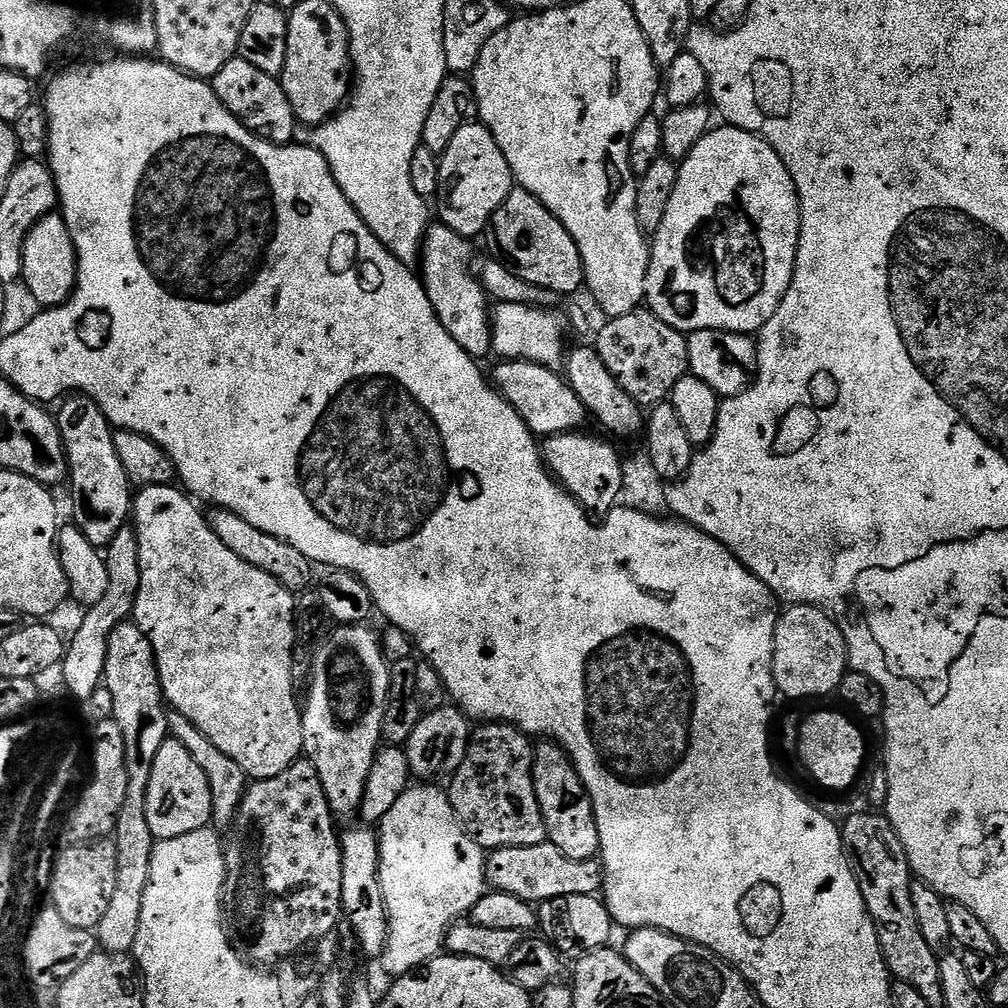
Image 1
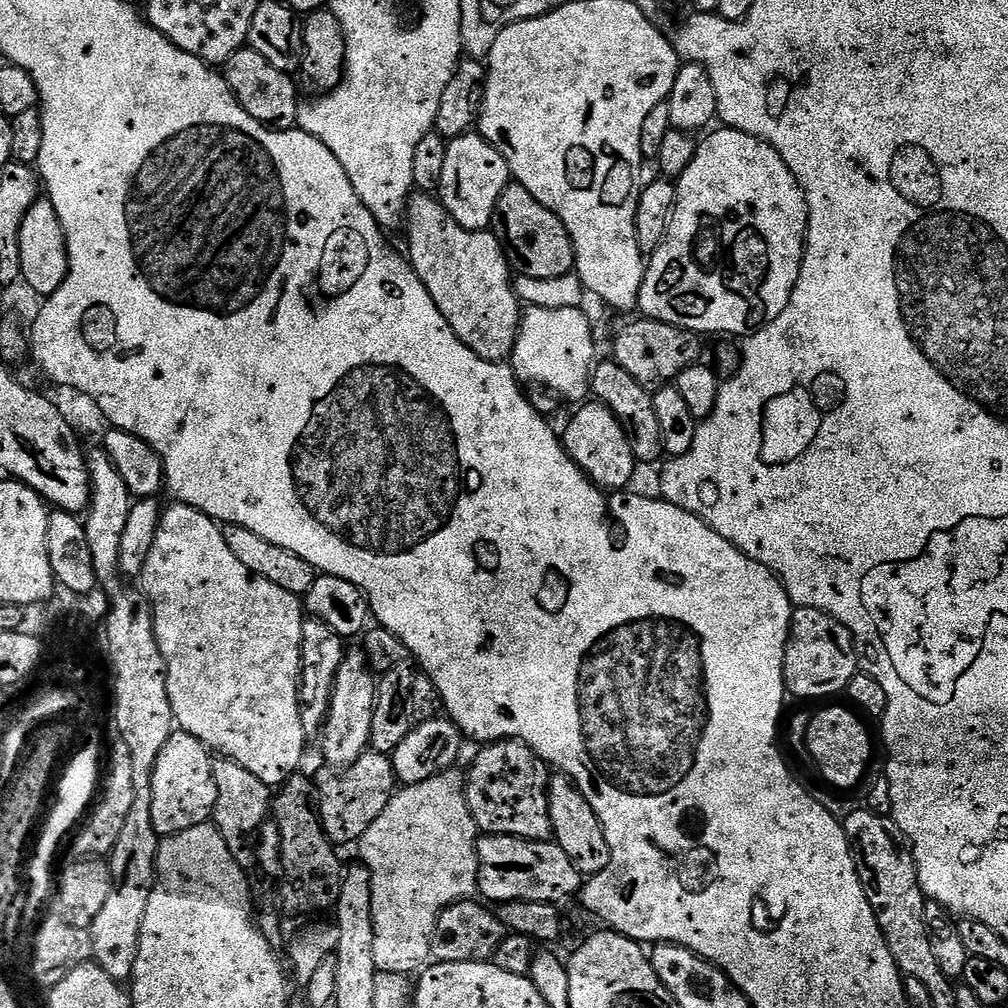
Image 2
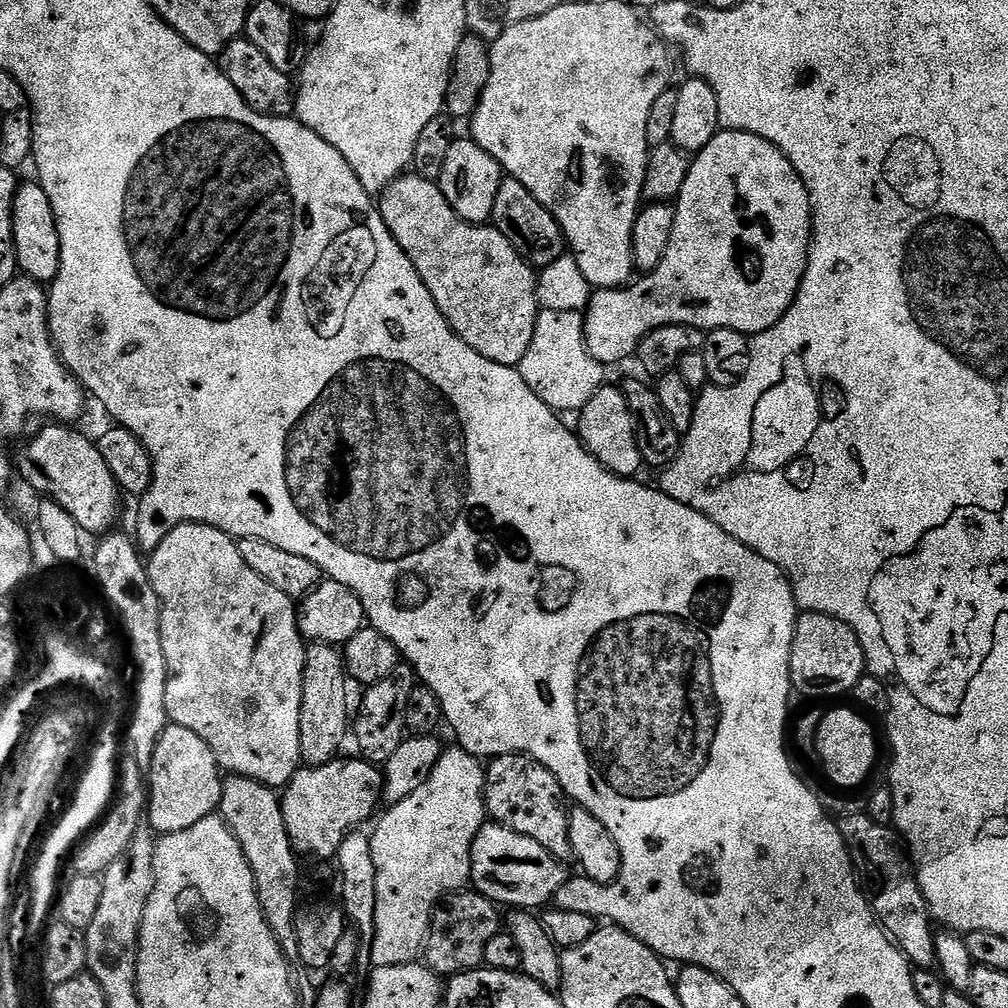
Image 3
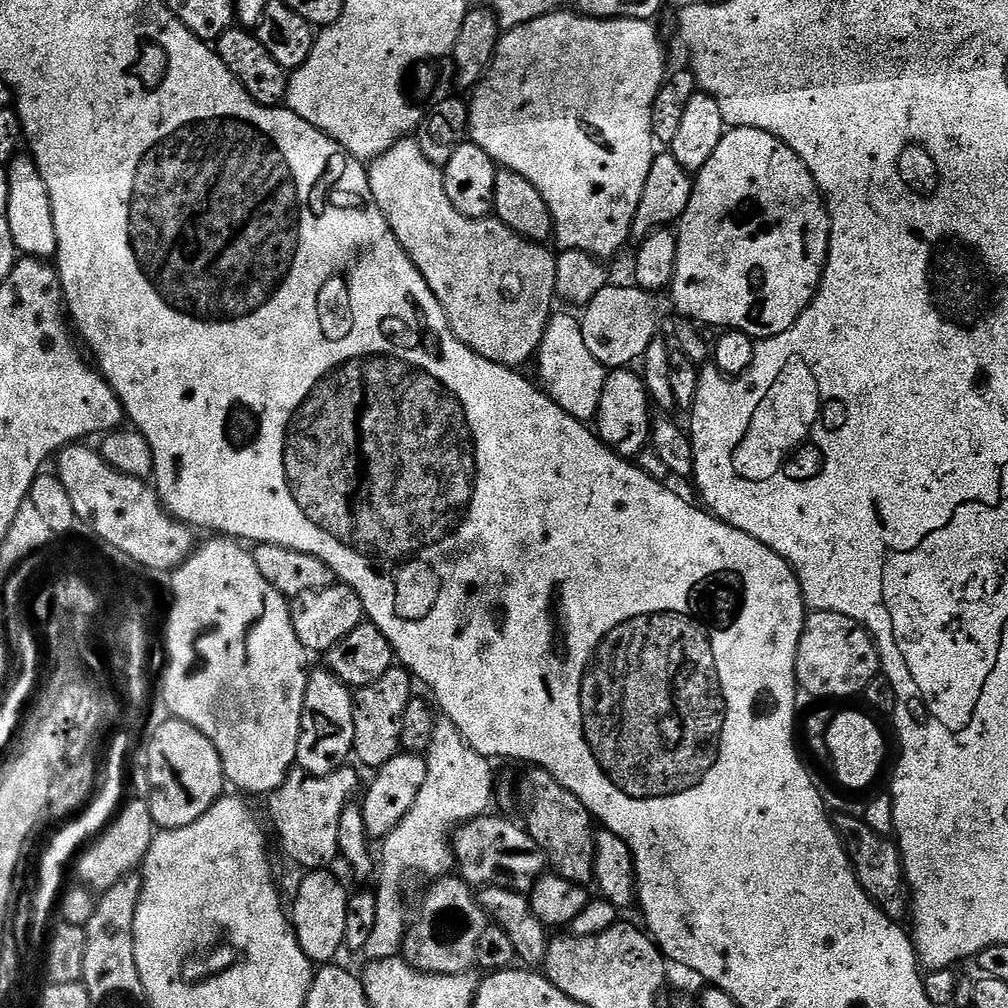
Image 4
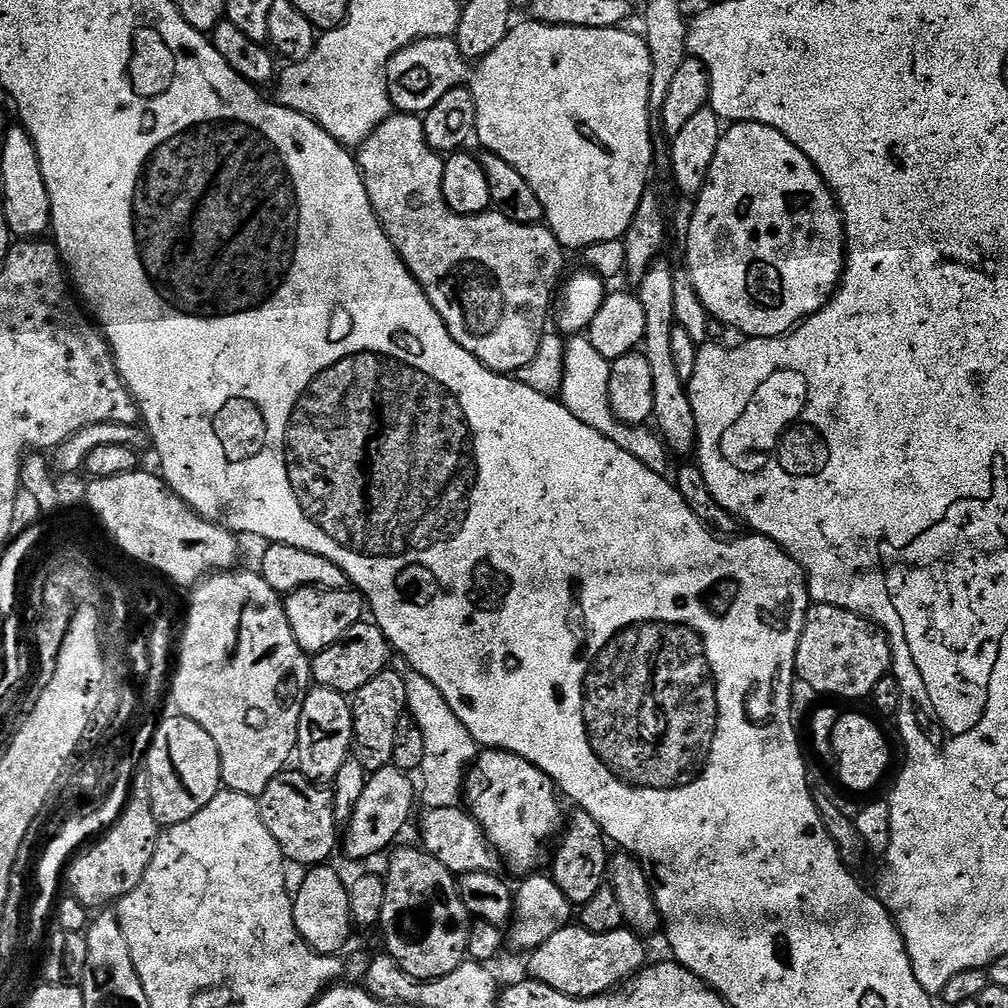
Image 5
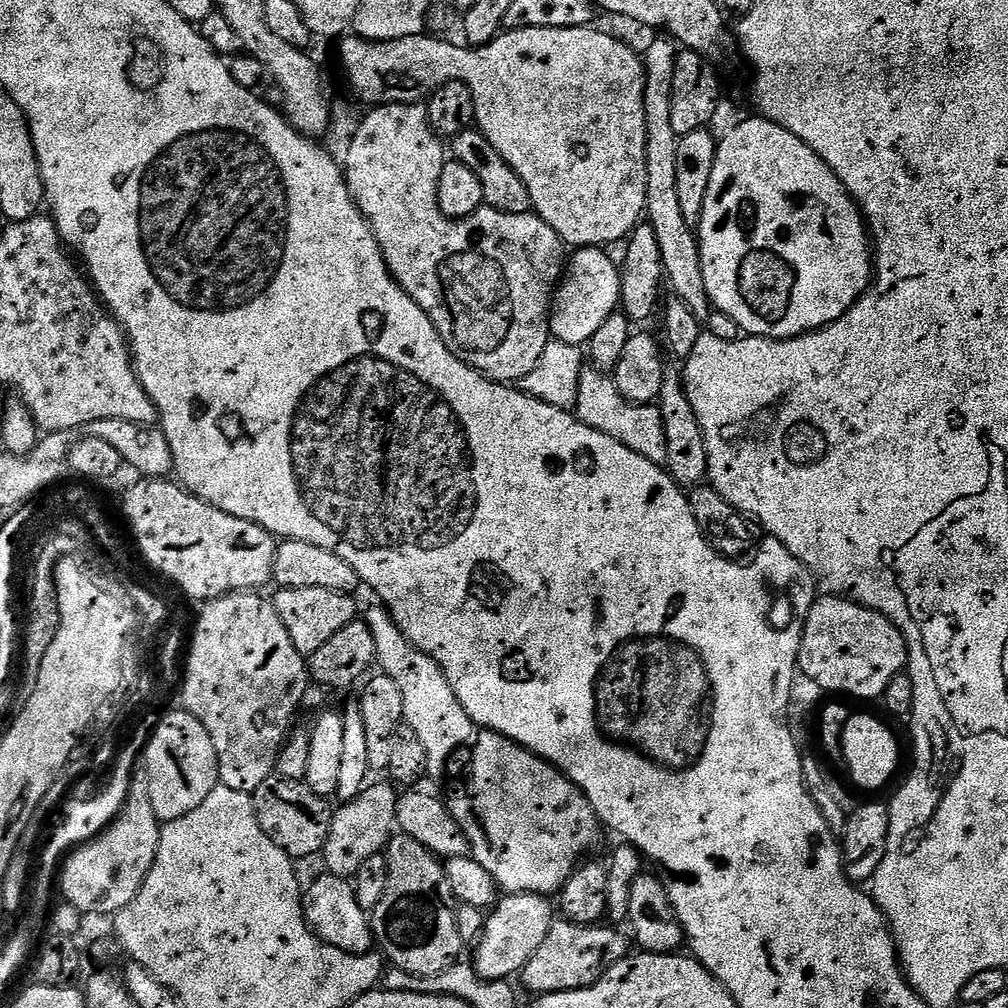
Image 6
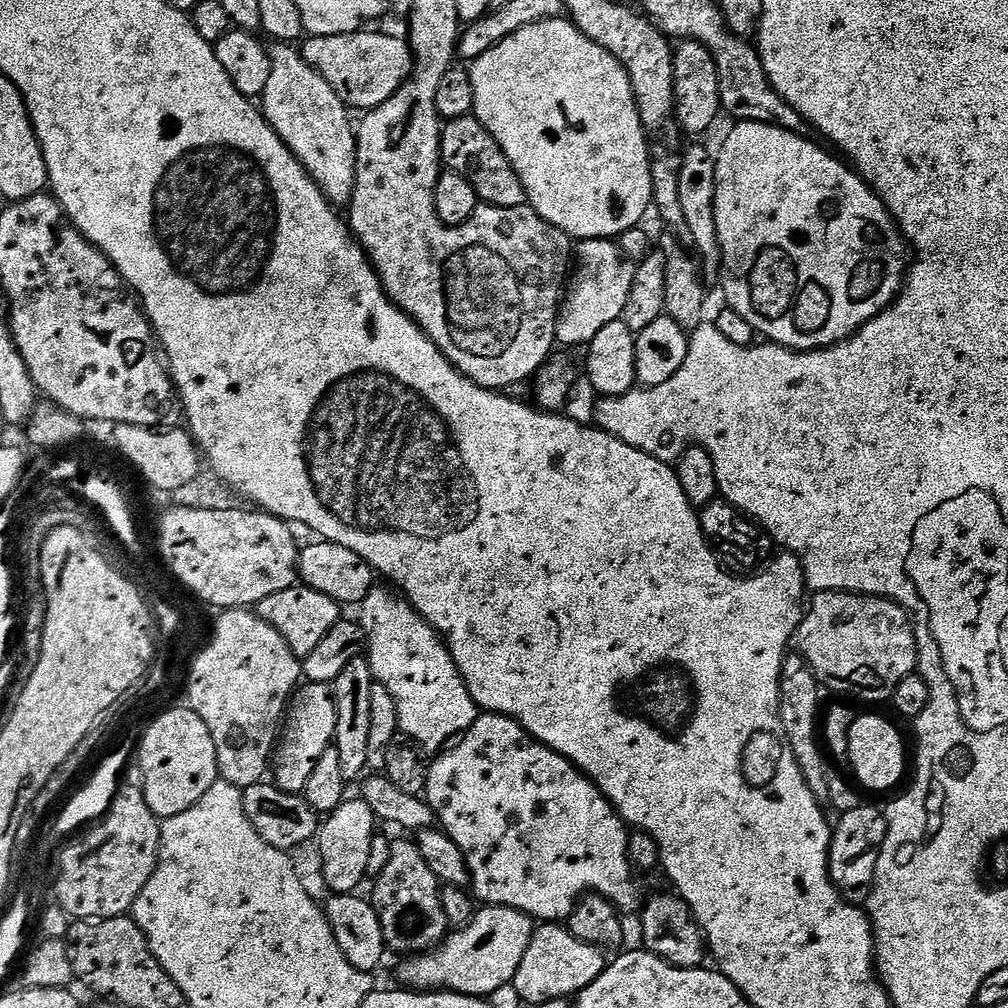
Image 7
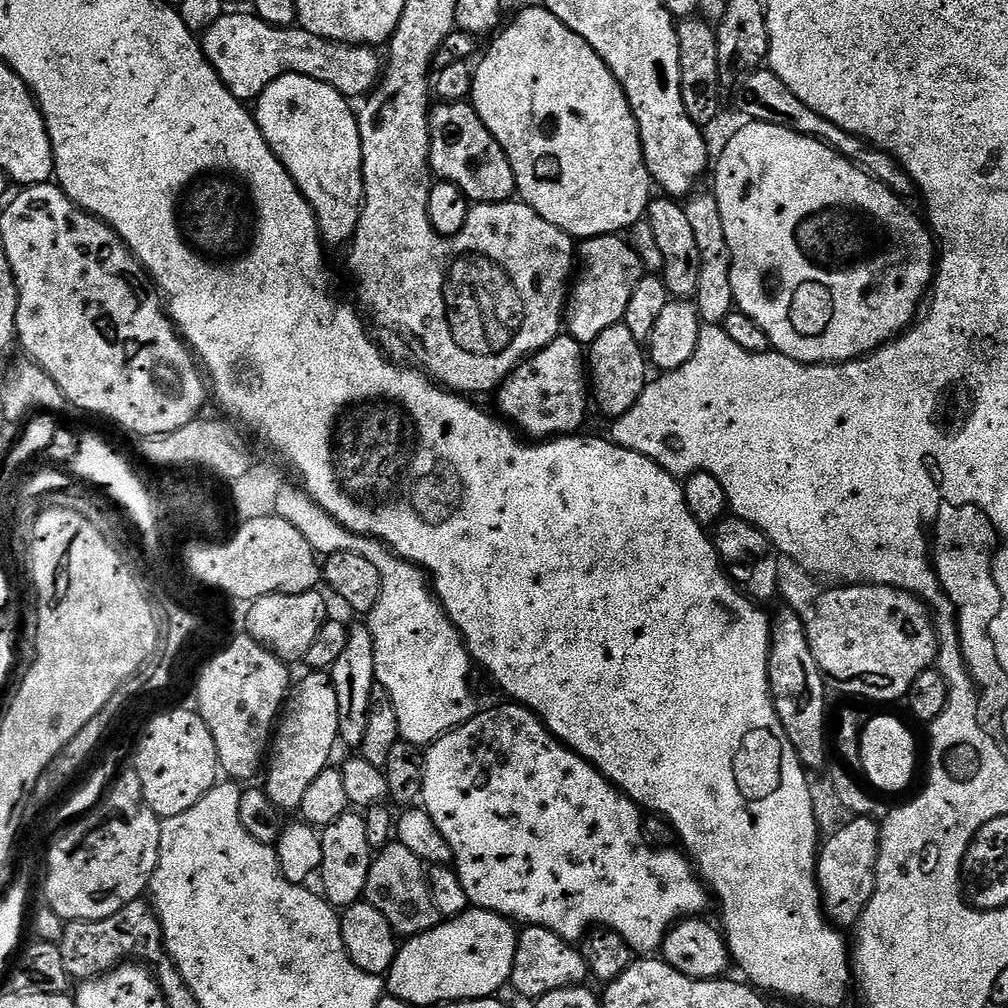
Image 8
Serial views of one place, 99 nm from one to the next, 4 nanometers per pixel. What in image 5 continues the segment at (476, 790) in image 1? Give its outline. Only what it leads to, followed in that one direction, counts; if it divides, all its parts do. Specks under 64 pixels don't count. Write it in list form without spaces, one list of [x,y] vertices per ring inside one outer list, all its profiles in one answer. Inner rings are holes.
[[[576,810],[573,816],[567,817],[562,831],[559,833],[560,845],[556,853],[551,853],[552,872],[550,871],[551,883],[558,890],[562,890],[564,899],[573,906],[583,906],[590,902],[600,887],[606,884],[606,877],[609,875],[608,862],[610,851],[608,844],[604,841],[605,829],[590,814]]]

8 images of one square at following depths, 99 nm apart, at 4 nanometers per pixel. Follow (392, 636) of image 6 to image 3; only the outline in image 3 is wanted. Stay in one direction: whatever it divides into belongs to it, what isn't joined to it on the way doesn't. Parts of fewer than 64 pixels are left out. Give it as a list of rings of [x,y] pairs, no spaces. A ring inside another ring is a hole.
[[[459,746],[451,747],[445,747],[441,751],[438,762],[430,774],[430,778],[426,778],[426,782],[422,782],[422,786],[418,786],[406,798],[402,798],[402,802],[391,805],[387,809],[389,812],[380,821],[378,821],[379,819],[375,821],[375,824],[377,823],[376,829],[371,829],[370,839],[372,841],[372,853],[374,854],[374,870],[376,871],[376,881],[378,882],[378,898],[376,899],[376,909],[374,910],[376,933],[370,945],[370,951],[372,951],[371,967],[373,969],[386,966],[402,966],[403,964],[415,961],[421,955],[424,941],[428,938],[428,927],[432,921],[433,908],[445,896],[461,891],[471,881],[472,867],[470,866],[470,854],[472,853],[472,843],[478,834],[478,830],[486,822],[486,813],[484,811],[484,774],[486,768],[477,757],[470,755],[465,748]]]

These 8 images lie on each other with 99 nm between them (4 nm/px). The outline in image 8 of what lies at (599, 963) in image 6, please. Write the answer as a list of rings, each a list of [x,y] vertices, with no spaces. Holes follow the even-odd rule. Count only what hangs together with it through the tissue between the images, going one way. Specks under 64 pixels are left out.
[[[528,926],[523,931],[516,938],[510,981],[521,996],[535,998],[555,988],[584,984],[589,979],[588,963],[584,960],[583,951],[575,943],[564,940],[548,928]]]

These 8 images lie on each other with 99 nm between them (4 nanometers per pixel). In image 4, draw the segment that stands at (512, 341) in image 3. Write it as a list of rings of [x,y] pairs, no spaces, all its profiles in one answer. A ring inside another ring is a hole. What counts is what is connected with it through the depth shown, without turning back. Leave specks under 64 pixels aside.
[[[419,139],[399,140],[386,154],[371,161],[367,169],[370,194],[374,194],[378,210],[382,210],[402,250],[406,250],[422,278],[426,278],[426,286],[438,298],[453,334],[470,350],[482,354],[482,358],[490,358],[490,362],[515,369],[527,360],[529,363],[540,351],[544,331],[554,315],[552,300],[557,299],[554,252],[543,243],[522,238],[495,218],[471,220],[458,214],[450,198],[446,198],[443,171],[422,154]]]

